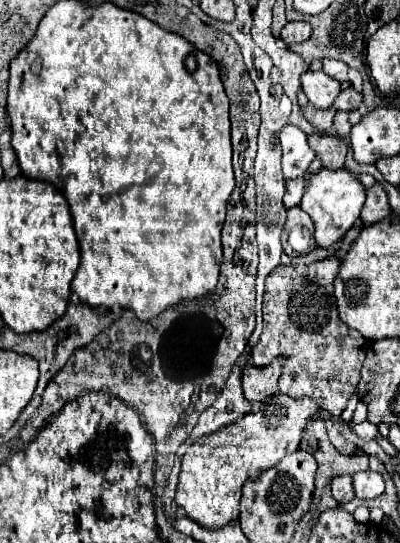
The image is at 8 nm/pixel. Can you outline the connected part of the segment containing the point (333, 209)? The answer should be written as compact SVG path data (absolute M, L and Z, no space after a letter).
M320 169L318 173L314 173L306 185L306 193L302 197L300 207L306 211L314 225L316 225L316 233L314 239L318 243L318 247L332 247L338 239L342 239L346 235L346 231L356 223L356 219L360 217L362 205L364 205L364 197L366 197L366 189L364 185L356 179L354 173L340 169L340 171L330 171L330 169Z

